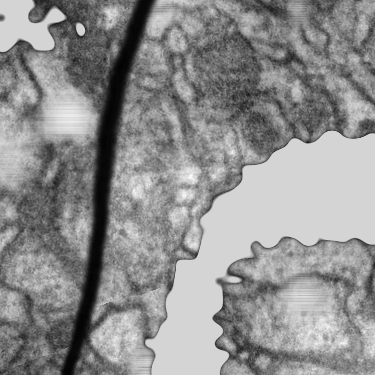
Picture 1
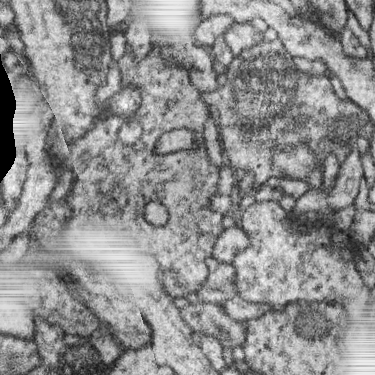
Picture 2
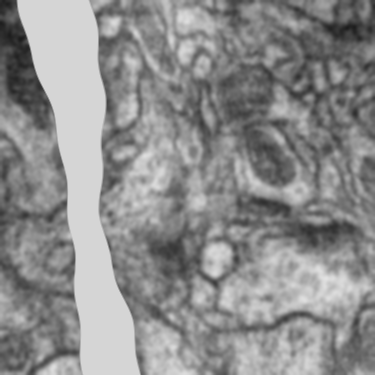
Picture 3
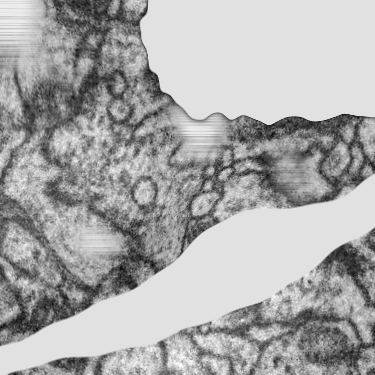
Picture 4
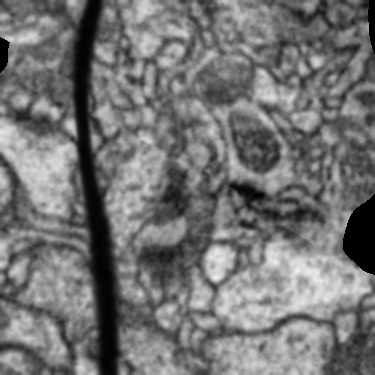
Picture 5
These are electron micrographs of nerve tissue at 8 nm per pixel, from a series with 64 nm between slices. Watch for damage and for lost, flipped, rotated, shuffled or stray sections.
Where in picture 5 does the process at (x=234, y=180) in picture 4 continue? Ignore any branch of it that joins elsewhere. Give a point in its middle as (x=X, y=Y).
(x=316, y=275)

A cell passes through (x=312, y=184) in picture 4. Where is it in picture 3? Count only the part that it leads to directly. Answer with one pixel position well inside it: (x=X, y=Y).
(x=306, y=153)

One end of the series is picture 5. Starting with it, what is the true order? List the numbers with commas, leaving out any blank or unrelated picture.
5, 3, 1, 2, 4

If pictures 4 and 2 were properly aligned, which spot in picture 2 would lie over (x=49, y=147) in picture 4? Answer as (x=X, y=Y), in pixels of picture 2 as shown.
(x=74, y=192)

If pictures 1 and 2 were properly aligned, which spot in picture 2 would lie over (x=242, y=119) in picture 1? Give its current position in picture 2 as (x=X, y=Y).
(x=272, y=129)

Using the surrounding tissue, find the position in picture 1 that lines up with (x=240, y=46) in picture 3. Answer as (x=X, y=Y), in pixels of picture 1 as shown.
(x=217, y=15)

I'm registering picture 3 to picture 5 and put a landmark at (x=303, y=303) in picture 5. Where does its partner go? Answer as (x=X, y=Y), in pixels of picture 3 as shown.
(x=305, y=300)

